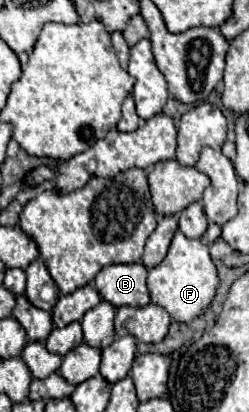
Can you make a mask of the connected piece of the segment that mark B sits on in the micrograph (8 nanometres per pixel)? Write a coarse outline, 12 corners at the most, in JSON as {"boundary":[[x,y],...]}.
{"boundary":[[102,268],[94,286],[112,306],[146,306],[148,268]]}

